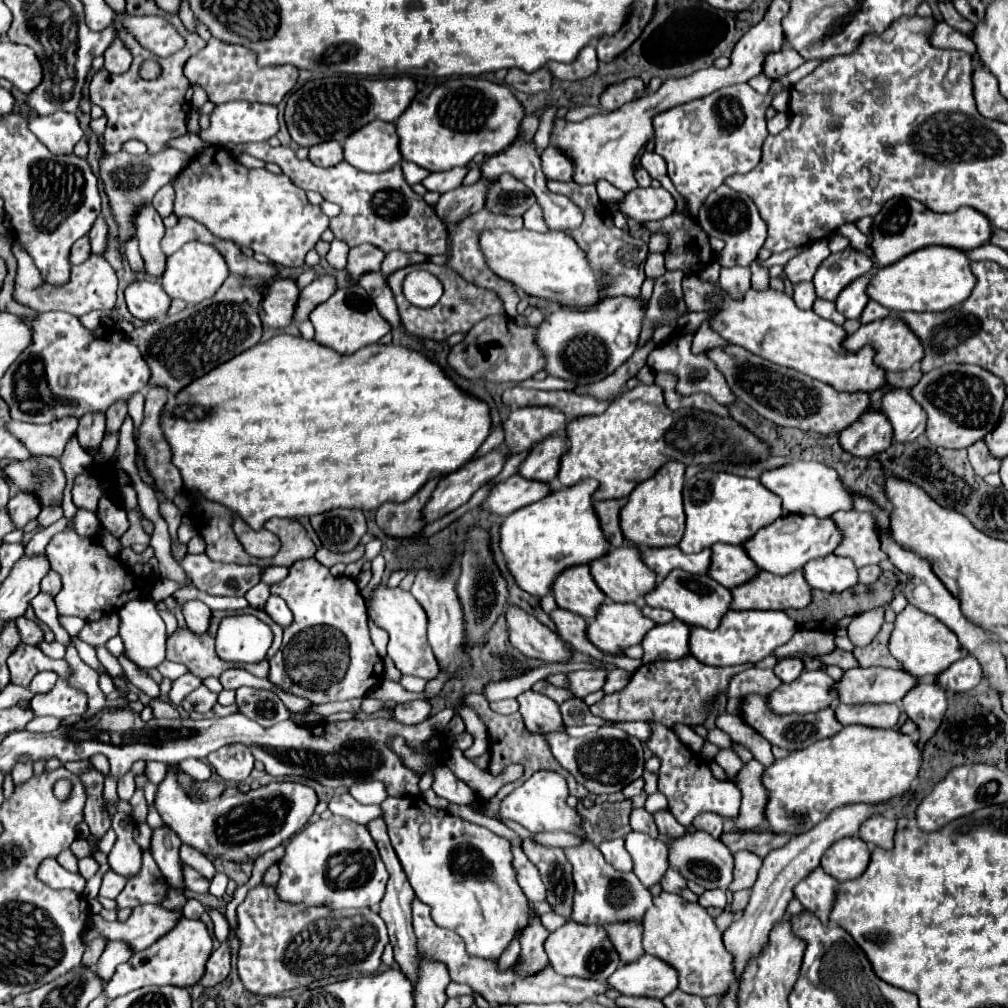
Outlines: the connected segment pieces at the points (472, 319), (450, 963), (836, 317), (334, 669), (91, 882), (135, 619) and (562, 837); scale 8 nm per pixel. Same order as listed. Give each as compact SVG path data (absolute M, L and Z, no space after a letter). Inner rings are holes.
M422 262L422 264L412 264L412 266L406 266L394 274L388 276L388 284L394 292L394 300L398 304L398 310L400 310L400 320L404 324L404 328L414 334L414 336L420 336L420 338L430 338L430 340L436 340L436 342L444 342L448 336L452 336L454 332L468 332L476 322L480 322L482 318L486 316L492 316L492 314L504 314L504 308L502 308L502 302L498 300L498 296L494 296L494 292L490 290L484 290L484 288L478 288L466 280L462 280L462 276L458 276L454 270L446 268L446 266L436 266L432 262ZM414 270L428 270L432 272L444 286L444 294L442 298L438 300L436 306L432 308L418 308L418 306L412 306L404 294L402 294L402 286L400 286L400 278L406 278L410 272Z
M414 900L412 904L412 918L414 918L414 932L418 938L418 950L426 958L442 960L448 966L450 978L460 984L468 984L474 992L482 994L490 1006L500 1004L520 1004L520 1002L534 1002L534 1004L550 1004L550 1002L570 1002L580 1004L584 1000L594 1000L598 994L606 994L608 990L614 990L608 982L600 980L584 980L584 978L566 978L558 976L550 966L546 966L540 974L534 976L518 976L512 970L500 972L496 964L490 964L490 960L478 960L474 956L468 956L462 948L462 938L456 932L442 930L434 924L430 916L430 908L422 904L420 900Z
M816 300L814 302L814 308L812 310L816 310L816 314L818 316L822 316L822 318L826 318L826 320L832 320L832 322L836 322L836 324L844 324L846 322L846 318L836 310L836 304L834 302L826 302L826 300Z
M306 558L294 562L290 566L290 576L278 584L272 584L270 592L282 596L294 614L294 624L288 630L284 630L282 648L276 652L274 658L270 658L268 678L274 684L314 704L326 704L336 700L362 698L382 682L382 656L376 652L370 640L364 598L352 578L332 576L330 570L322 566L316 558Z
M108 863L100 865L98 872L87 880L82 895L87 899L94 899L98 896L103 875L110 869Z
M134 600L118 610L119 632L128 658L140 668L158 668L166 660L166 626L152 600Z
M556 831L534 834L534 841L548 847L575 847L582 842L572 832Z

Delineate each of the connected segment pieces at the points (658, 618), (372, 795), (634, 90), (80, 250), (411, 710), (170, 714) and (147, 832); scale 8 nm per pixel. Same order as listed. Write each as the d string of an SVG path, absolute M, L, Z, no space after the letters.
M642 606L642 612L644 612L650 620L654 620L656 624L670 622L670 620L674 620L674 618L676 618L672 612L668 612L668 610L664 610L664 608L650 608L650 606Z
M366 782L366 784L358 784L354 788L348 790L358 802L362 804L382 804L386 800L386 790L380 782Z
M628 78L620 84L614 84L614 86L608 86L604 90L604 94L600 96L600 108L604 112L612 112L612 110L618 110L620 106L632 102L632 100L638 100L646 94L646 86L640 78Z
M82 236L82 238L74 244L74 248L72 248L72 252L70 252L70 262L72 262L72 264L80 264L80 262L86 260L86 256L90 256L90 236Z
M427 700L398 703L392 711L392 719L406 725L414 725L428 719L431 705Z
M154 700L154 702L150 702L150 706L154 710L154 718L182 718L180 712L170 702Z
M146 822L135 825L134 832L133 832L134 840L135 842L142 848L142 849L149 849L150 848L150 842L151 842L151 836L152 836L152 830L147 825Z

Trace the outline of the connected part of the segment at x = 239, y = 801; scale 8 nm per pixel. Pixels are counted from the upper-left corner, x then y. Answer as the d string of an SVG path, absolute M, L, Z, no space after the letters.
M172 768L168 770L166 780L158 786L156 794L158 814L184 844L200 850L206 856L234 862L256 860L260 854L276 848L278 844L286 844L306 826L316 804L316 792L298 782L272 782L248 792L230 786L218 798L198 802L182 792L181 784L176 782L176 770Z

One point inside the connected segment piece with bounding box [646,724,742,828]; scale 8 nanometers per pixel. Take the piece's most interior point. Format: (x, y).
(685, 780)

